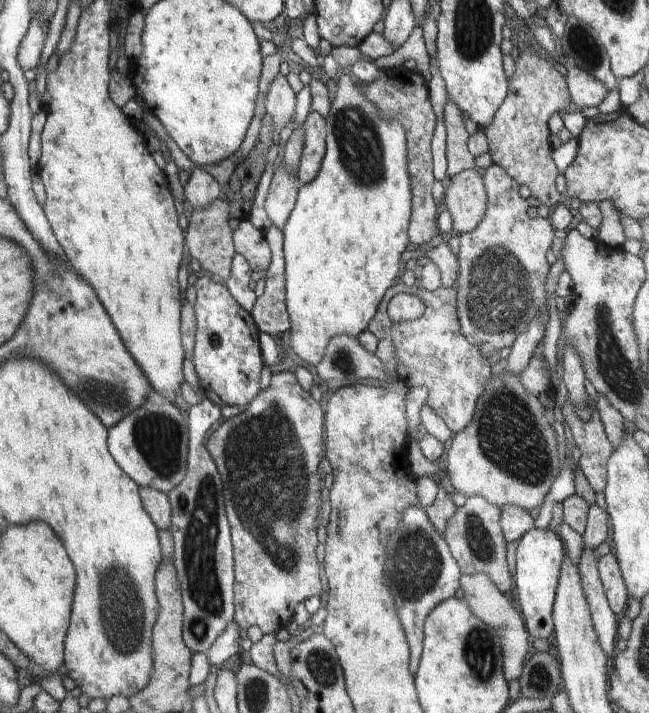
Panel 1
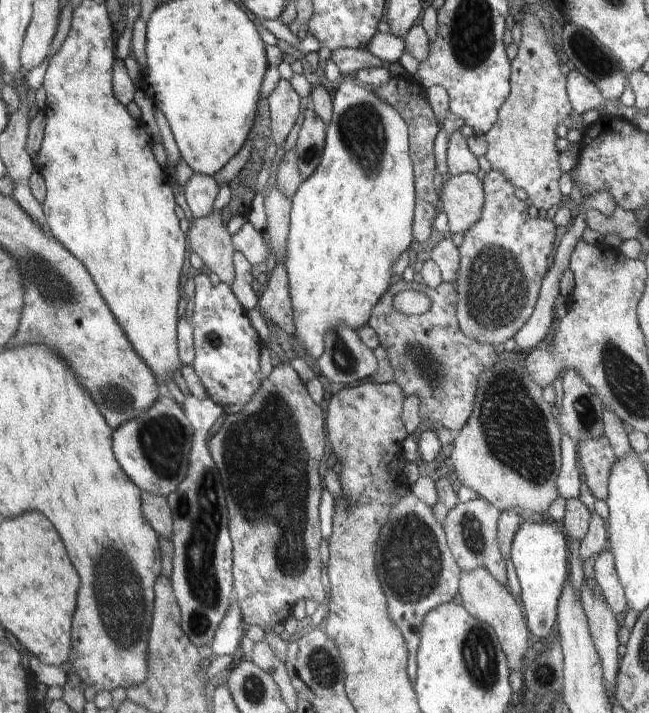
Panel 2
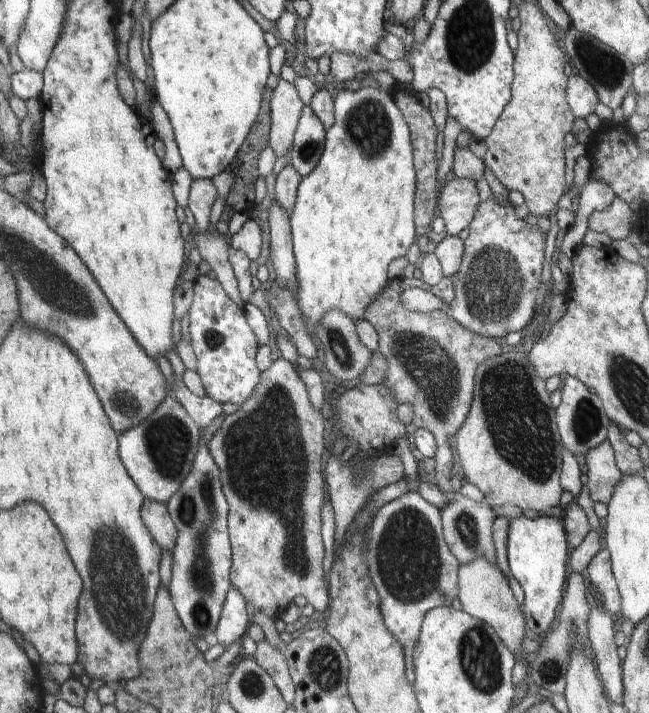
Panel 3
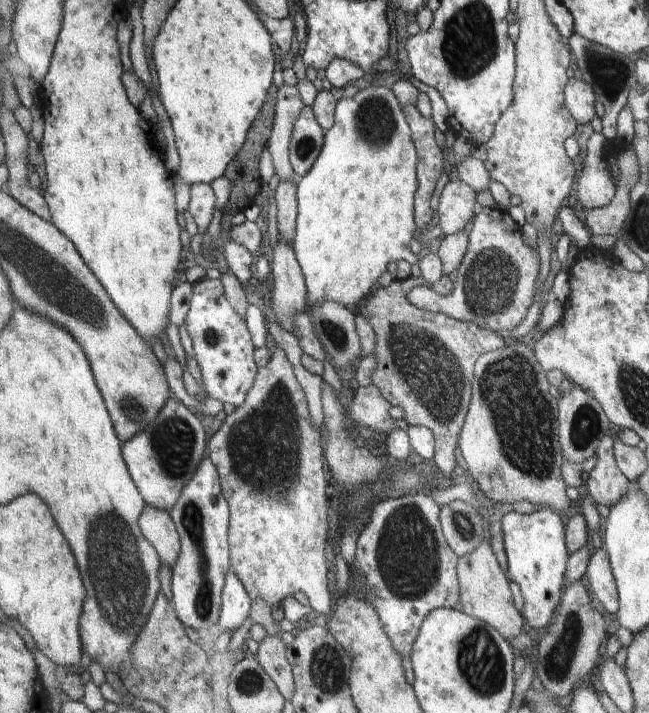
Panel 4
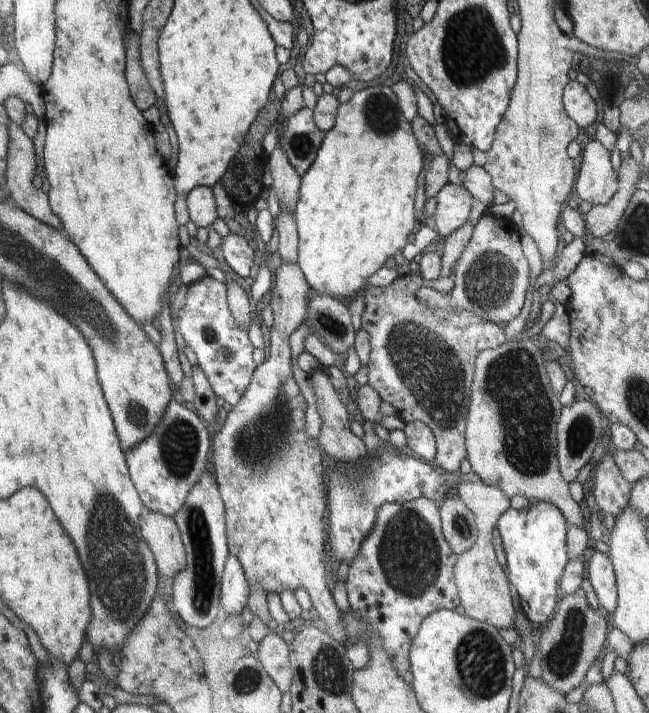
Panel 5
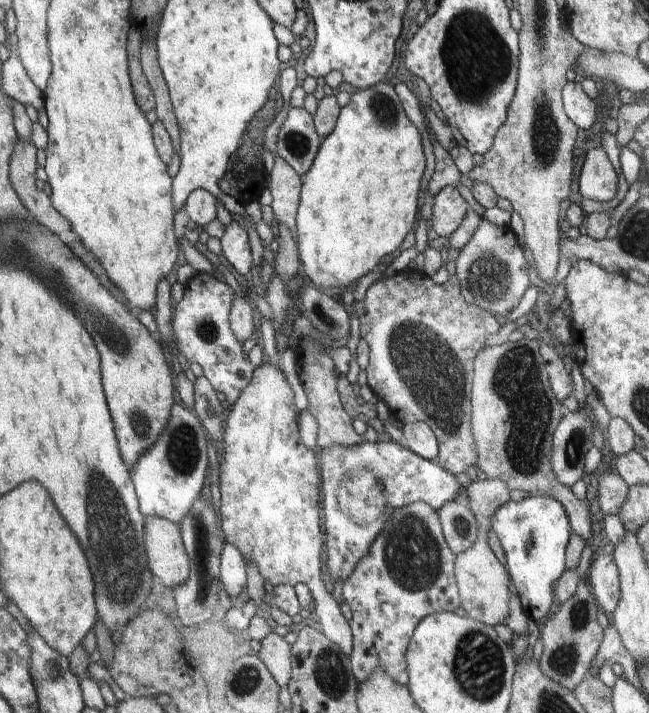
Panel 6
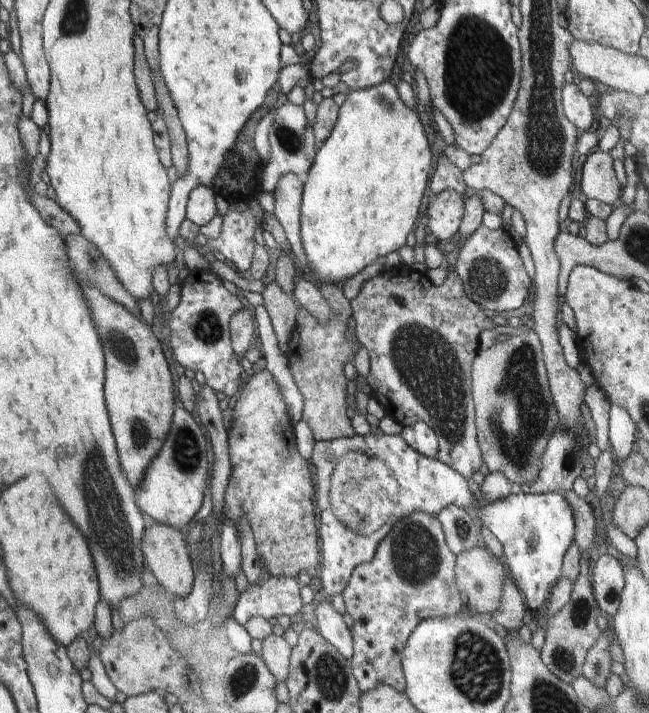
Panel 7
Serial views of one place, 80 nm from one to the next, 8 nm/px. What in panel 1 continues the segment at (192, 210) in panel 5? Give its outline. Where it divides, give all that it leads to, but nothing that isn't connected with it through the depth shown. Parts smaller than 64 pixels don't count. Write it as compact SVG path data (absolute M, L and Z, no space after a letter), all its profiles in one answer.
M200 167L191 169L190 178L185 186L183 193L186 200L195 209L203 209L212 204L216 199L222 198L224 192L212 175Z

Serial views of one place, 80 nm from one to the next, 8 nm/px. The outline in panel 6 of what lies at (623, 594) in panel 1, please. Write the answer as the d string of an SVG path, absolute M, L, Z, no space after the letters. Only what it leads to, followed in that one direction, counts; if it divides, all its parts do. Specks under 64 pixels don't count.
M603 552L594 555L588 578L598 607L610 616L616 610L620 598L619 572L613 556Z

